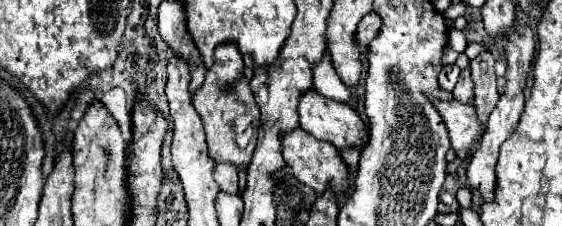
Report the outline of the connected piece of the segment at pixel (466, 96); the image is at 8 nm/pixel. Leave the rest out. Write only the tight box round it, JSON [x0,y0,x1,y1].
[453,69,475,105]

